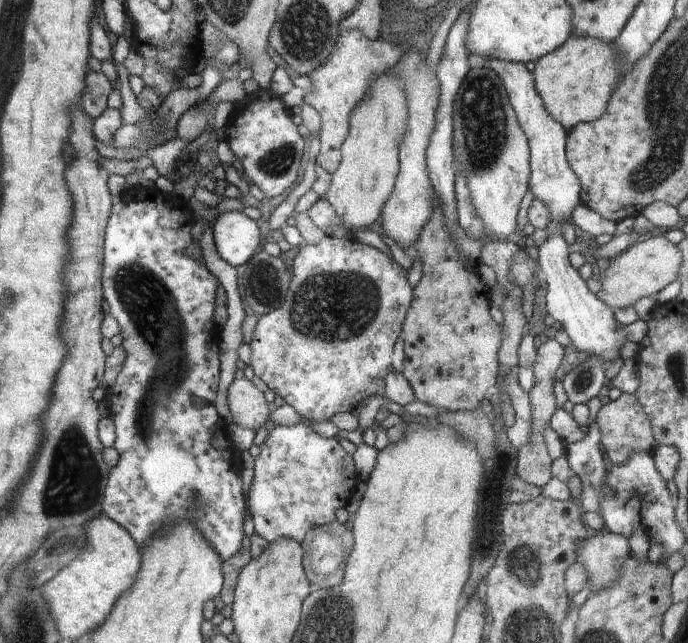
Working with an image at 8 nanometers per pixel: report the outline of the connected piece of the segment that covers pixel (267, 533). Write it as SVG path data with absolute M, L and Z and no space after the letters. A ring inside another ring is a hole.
M302 421L292 427L276 426L259 447L260 454L255 458L254 476L247 495L254 530L269 543L282 537L293 538L299 543L309 541L318 532L315 528L338 520L338 512L354 500L354 492L358 492L358 484L363 480L356 470L354 455L346 452L342 438L327 439L322 432L315 432L310 424Z

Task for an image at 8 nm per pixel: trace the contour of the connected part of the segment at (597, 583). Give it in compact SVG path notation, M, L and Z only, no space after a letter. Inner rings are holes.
M599 533L578 547L578 562L589 572L591 592L611 585L621 564L630 557L627 538L622 533Z

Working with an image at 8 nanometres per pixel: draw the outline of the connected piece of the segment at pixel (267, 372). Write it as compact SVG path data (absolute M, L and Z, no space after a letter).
M322 235L319 241L315 243L300 244L299 252L294 259L294 271L289 284L288 298L284 304L272 310L268 314L259 317L256 323L252 340L249 342L251 346L251 361L254 374L280 398L284 398L285 404L290 404L298 414L304 419L307 418L311 422L326 422L330 420L337 412L353 412L359 406L360 402L365 398L380 393L384 388L384 378L390 372L390 358L392 358L392 350L394 350L394 342L400 334L400 330L404 328L405 319L408 318L406 312L409 312L410 306L410 286L406 282L406 271L400 263L396 264L390 256L381 252L375 247L358 242L355 238L341 239L337 237L329 237Z

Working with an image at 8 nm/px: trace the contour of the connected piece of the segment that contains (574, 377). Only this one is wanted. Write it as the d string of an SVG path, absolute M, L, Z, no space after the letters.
M590 355L590 358L574 366L562 380L568 400L575 405L586 403L594 396L601 396L608 388L609 381L604 372L609 363L598 355Z

